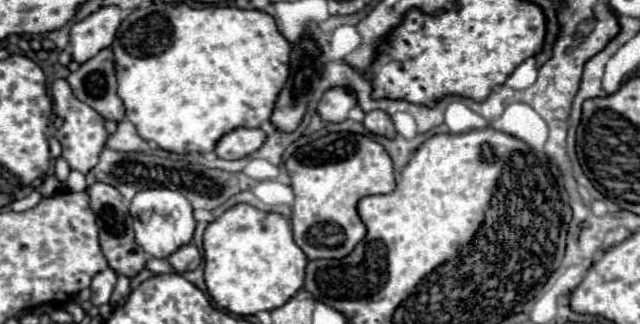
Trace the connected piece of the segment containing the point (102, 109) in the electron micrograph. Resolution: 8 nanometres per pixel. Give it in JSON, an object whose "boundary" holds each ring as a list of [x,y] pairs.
{"boundary":[[[103,49],[83,63],[79,71],[67,77],[67,83],[71,85],[73,95],[99,111],[103,119],[115,123],[125,119],[125,105],[117,95],[115,59],[111,49]]]}

